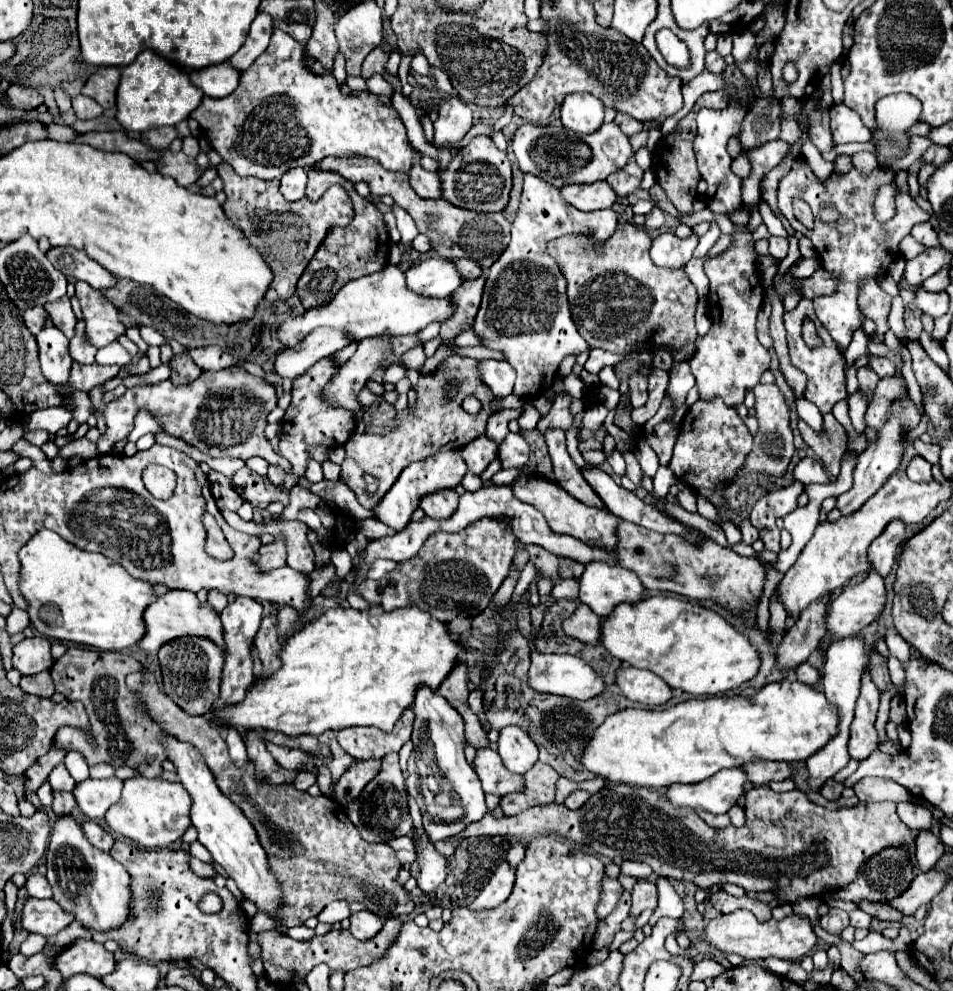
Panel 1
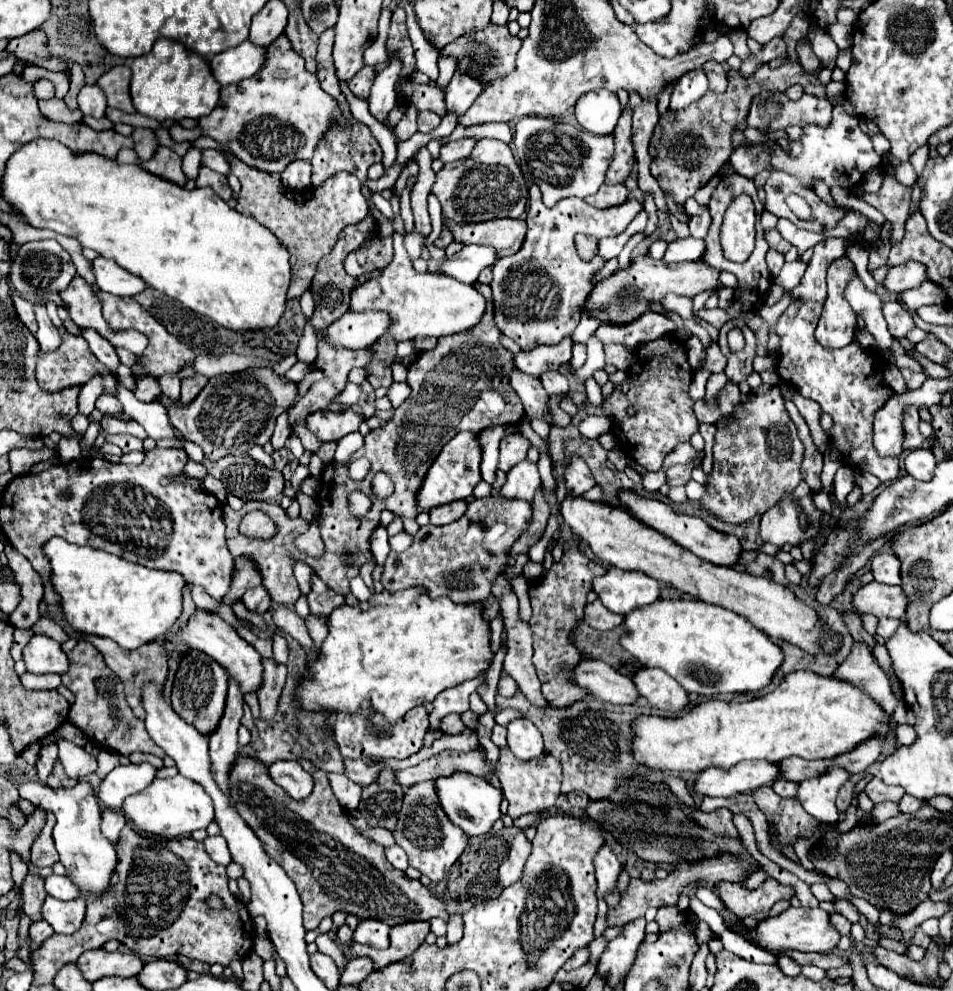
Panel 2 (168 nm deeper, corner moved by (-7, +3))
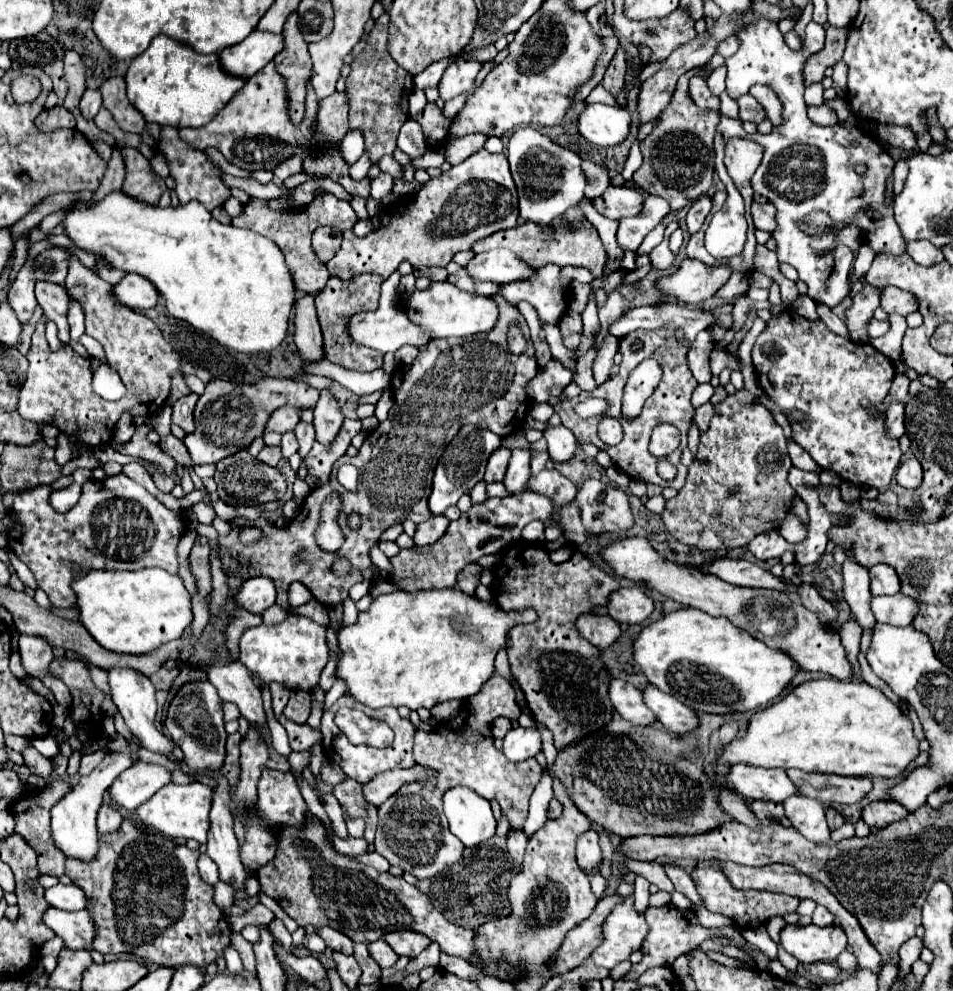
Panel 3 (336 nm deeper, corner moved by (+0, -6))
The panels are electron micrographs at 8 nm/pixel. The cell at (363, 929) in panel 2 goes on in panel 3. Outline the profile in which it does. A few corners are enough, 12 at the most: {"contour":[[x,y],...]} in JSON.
{"contour":[[386,941],[370,943],[370,955],[386,969],[398,955]]}

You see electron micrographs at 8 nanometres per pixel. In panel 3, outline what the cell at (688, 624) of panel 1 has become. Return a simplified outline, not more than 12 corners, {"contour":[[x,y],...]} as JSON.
{"contour":[[680,609],[634,659],[696,713],[764,709],[800,669],[726,617]]}

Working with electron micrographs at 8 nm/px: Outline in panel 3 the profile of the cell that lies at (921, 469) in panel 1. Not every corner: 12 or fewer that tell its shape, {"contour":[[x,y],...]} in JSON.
{"contour":[[908,457],[896,471],[898,485],[916,489],[922,483],[922,465]]}

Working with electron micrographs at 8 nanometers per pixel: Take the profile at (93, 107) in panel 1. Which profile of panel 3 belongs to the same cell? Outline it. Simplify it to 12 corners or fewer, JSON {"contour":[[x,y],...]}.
{"contour":[[86,89],[80,101],[80,111],[86,119],[102,107],[98,89]]}

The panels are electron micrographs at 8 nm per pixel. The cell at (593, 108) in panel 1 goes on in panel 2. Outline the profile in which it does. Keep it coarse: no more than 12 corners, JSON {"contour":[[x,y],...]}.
{"contour":[[591,90],[575,104],[591,134],[611,134],[621,104],[609,90]]}

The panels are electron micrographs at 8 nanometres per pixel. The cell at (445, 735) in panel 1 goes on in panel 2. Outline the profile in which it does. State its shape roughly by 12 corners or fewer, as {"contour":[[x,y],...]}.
{"contour":[[469,772],[437,778],[449,820],[467,836],[489,832],[503,792]]}

